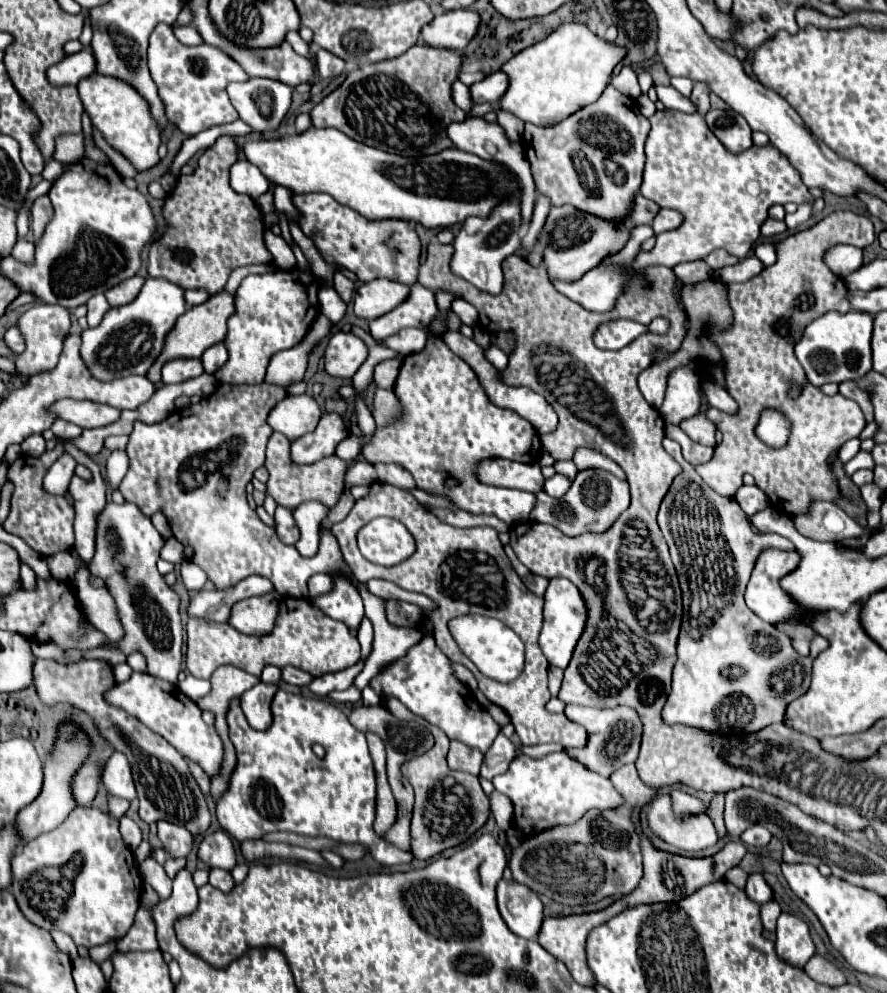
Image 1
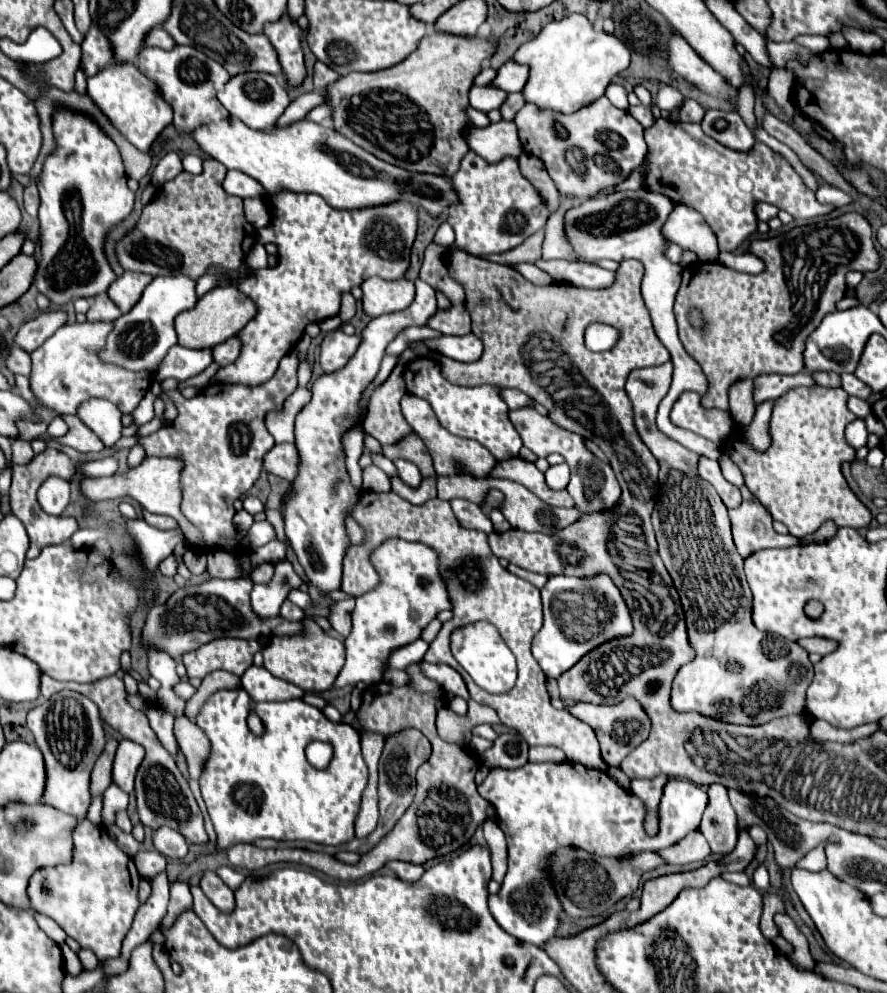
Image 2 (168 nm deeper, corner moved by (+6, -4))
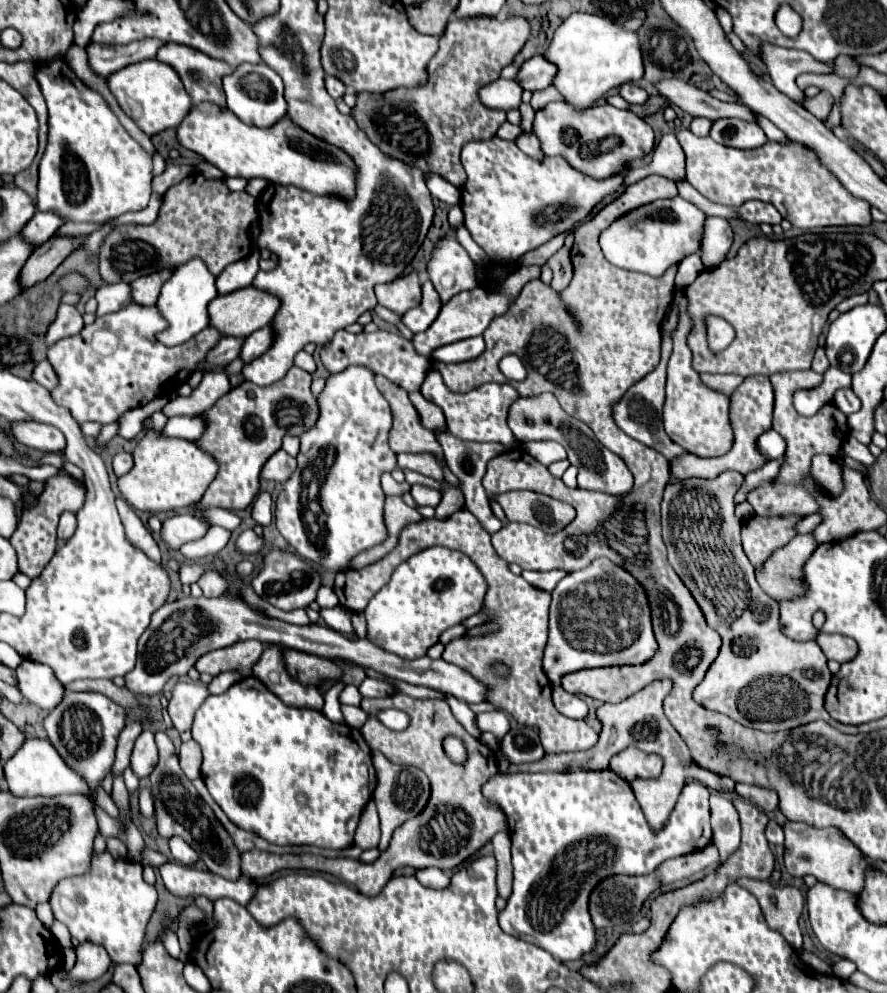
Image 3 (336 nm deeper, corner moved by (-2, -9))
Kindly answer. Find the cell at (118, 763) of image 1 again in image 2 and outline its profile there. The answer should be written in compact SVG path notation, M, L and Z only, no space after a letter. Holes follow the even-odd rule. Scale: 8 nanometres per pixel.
M122 739L114 757L114 769L112 769L112 781L126 793L132 793L134 789L134 775L144 759L142 745Z

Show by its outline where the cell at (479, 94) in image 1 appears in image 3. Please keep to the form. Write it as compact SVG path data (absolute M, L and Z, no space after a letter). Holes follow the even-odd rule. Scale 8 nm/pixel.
M532 56L530 60L526 60L518 72L518 82L524 90L536 92L536 90L544 90L552 84L554 76L556 76L558 68L556 64L544 60L544 56Z

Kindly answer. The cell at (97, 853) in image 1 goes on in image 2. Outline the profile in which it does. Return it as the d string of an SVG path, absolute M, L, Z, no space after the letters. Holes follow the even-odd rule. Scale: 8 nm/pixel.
M86 817L80 819L74 827L74 851L72 851L72 861L66 865L56 865L56 867L42 867L38 869L30 883L28 883L28 899L30 899L30 909L34 913L42 913L50 919L54 919L68 937L76 939L80 943L80 947L94 951L94 955L104 961L108 957L118 957L120 955L120 947L122 947L122 939L126 937L126 933L132 927L134 915L140 907L138 903L138 883L140 883L140 875L134 867L134 861L130 855L126 855L108 835L106 827L102 825L94 825L92 821L88 821Z

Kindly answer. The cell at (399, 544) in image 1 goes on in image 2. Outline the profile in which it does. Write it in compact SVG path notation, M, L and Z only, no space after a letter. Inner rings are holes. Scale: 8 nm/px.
M384 539L370 553L370 563L378 571L382 583L376 589L356 597L356 609L352 613L354 627L344 641L346 665L336 677L332 689L356 685L358 681L368 685L378 683L390 651L416 641L438 611L452 607L448 591L438 573L438 557L430 547L402 539Z

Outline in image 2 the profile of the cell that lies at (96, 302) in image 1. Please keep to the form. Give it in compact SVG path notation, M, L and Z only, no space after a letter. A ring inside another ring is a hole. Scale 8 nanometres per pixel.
M102 293L102 295L94 297L94 301L92 301L92 305L90 305L88 313L86 313L86 319L90 323L94 323L94 321L114 321L120 315L122 315L120 309L108 299L106 293Z

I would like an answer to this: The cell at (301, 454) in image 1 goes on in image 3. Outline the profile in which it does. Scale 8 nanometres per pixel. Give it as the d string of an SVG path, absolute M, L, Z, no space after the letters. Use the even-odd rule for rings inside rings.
M278 450L262 468L260 478L274 480L274 482L286 482L292 472L296 470L296 458L288 456L284 450Z

